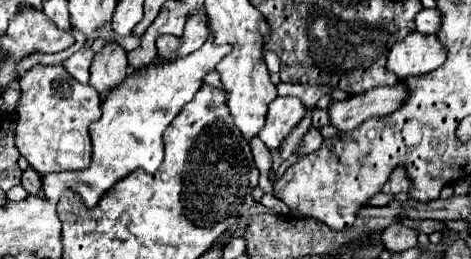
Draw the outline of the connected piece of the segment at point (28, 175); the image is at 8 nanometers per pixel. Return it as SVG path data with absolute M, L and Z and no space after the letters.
M25 170L23 178L21 178L23 188L31 194L31 196L39 196L43 198L43 188L41 188L41 178L39 174L35 174L35 170Z

